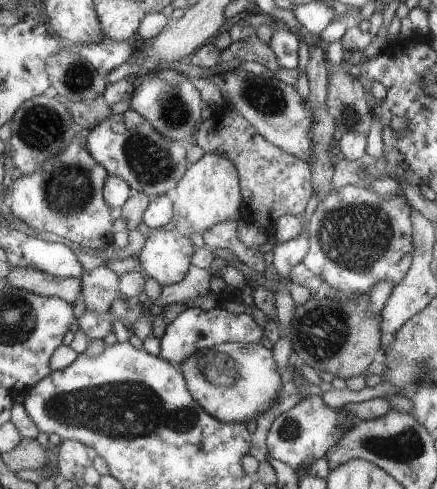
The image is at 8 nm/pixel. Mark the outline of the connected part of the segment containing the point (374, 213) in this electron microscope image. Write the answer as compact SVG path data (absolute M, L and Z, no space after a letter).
M346 185L338 191L331 190L328 198L318 202L311 216L309 250L302 263L347 298L356 298L357 293L372 290L375 283L384 278L390 278L392 284L398 285L414 262L414 222L411 221L411 212L412 208L404 196L384 200L382 196L354 185Z

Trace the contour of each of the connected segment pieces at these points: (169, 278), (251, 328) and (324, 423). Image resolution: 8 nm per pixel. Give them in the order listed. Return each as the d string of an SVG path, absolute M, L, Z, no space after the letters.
M154 231L146 239L138 259L144 275L164 287L181 282L187 276L194 255L192 242L182 233Z
M217 304L210 310L203 310L198 307L186 307L175 320L166 326L166 332L160 339L159 358L184 363L188 356L193 356L197 351L204 348L213 348L223 343L254 343L260 344L263 341L262 330L260 326L254 322L254 318L250 314L235 314Z
M304 396L294 408L276 417L270 426L266 439L269 456L295 469L327 458L333 449L340 446L344 436L356 426L355 422L344 424L346 414L348 412L344 408L332 408L320 396Z

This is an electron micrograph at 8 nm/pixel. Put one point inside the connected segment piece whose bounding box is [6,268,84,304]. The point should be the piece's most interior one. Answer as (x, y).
(69, 288)

